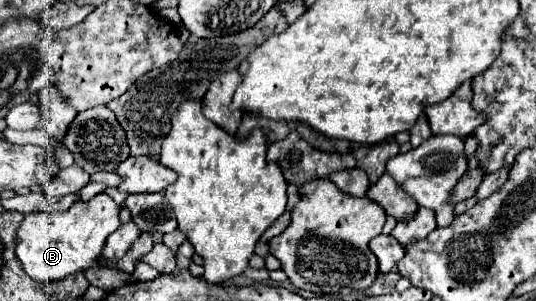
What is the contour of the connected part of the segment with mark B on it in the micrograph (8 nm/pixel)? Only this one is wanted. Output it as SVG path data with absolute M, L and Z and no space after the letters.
M97 194L89 202L75 202L67 212L31 212L17 232L17 258L23 270L41 282L53 282L67 278L69 274L83 272L97 266L97 258L105 246L105 240L121 226L119 206L111 196Z

